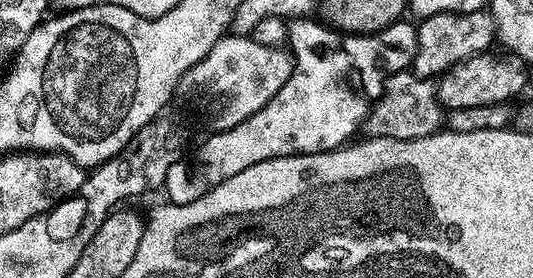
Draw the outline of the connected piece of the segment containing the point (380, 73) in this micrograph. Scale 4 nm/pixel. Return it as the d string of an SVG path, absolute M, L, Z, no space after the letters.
M295 20L290 41L294 52L290 81L274 93L271 101L246 117L246 121L234 125L234 129L209 134L193 155L185 154L170 165L163 190L168 191L171 202L198 201L198 197L234 177L234 173L242 173L242 169L267 159L317 155L345 146L355 136L352 134L361 130L373 102L384 94L386 73L411 68L416 52L413 24L397 21L372 35L349 35L314 20Z

